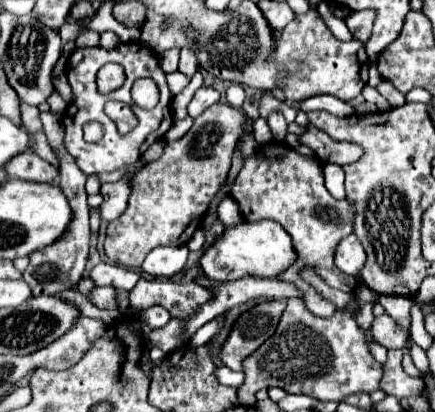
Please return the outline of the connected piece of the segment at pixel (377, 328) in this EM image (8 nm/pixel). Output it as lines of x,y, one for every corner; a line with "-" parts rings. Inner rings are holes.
389,315
375,317
371,325
371,335
377,343
381,343
387,349
403,349
407,343
407,333
401,331

